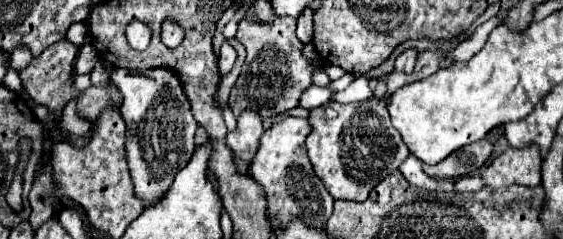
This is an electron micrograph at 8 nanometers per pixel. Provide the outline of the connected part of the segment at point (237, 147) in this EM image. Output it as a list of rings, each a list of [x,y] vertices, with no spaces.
[[[246,110],[238,118],[238,128],[234,132],[228,132],[228,146],[232,152],[250,162],[258,150],[258,140],[262,136],[262,120],[258,114],[252,114],[252,110]]]

